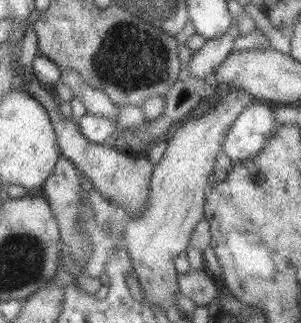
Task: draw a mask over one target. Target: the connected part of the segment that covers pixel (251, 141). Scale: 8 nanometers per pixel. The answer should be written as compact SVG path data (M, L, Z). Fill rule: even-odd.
M253 101L242 108L230 128L226 130L220 153L237 163L262 150L270 132L278 124L274 121L273 105Z

